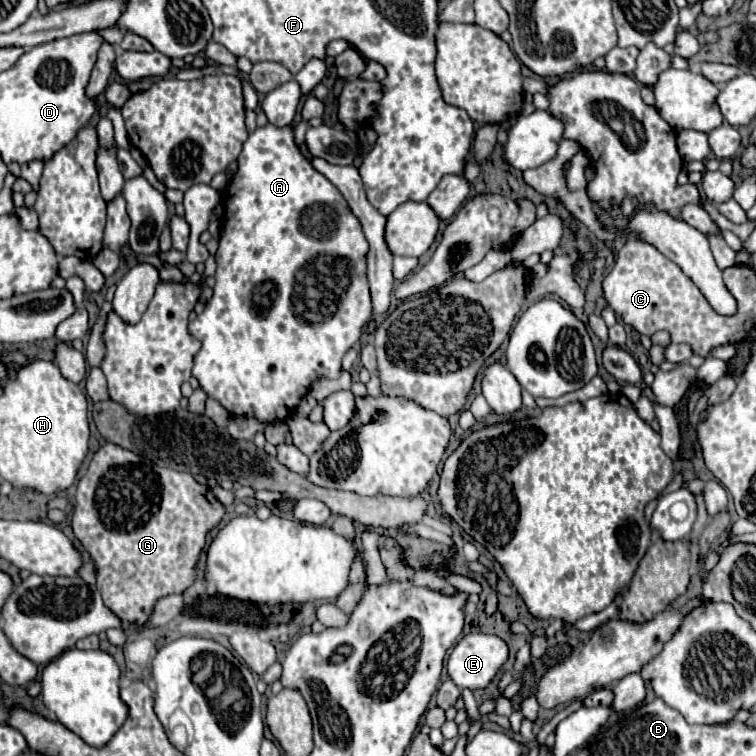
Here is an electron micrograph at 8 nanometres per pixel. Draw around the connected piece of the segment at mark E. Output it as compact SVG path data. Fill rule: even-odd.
M466 634L448 658L448 676L464 690L486 688L508 658L508 646L498 636Z

